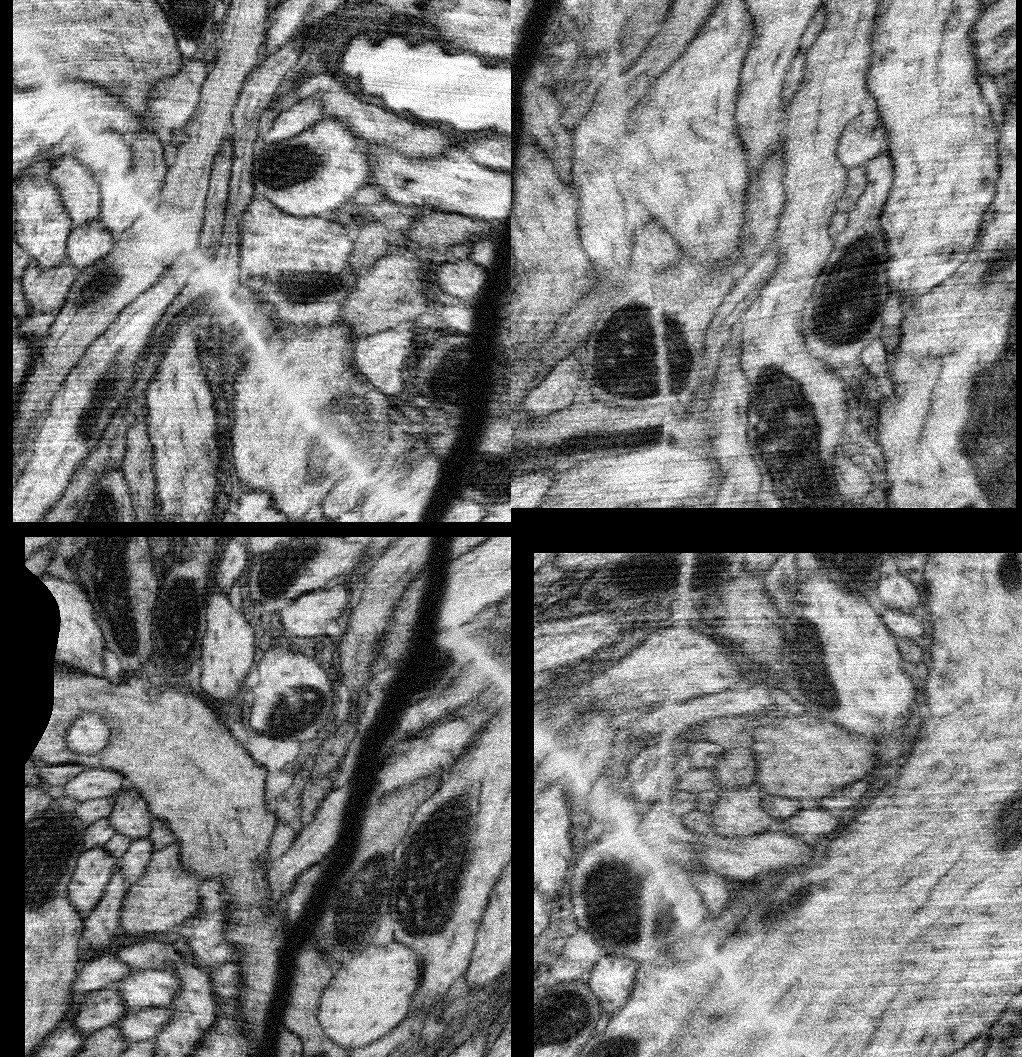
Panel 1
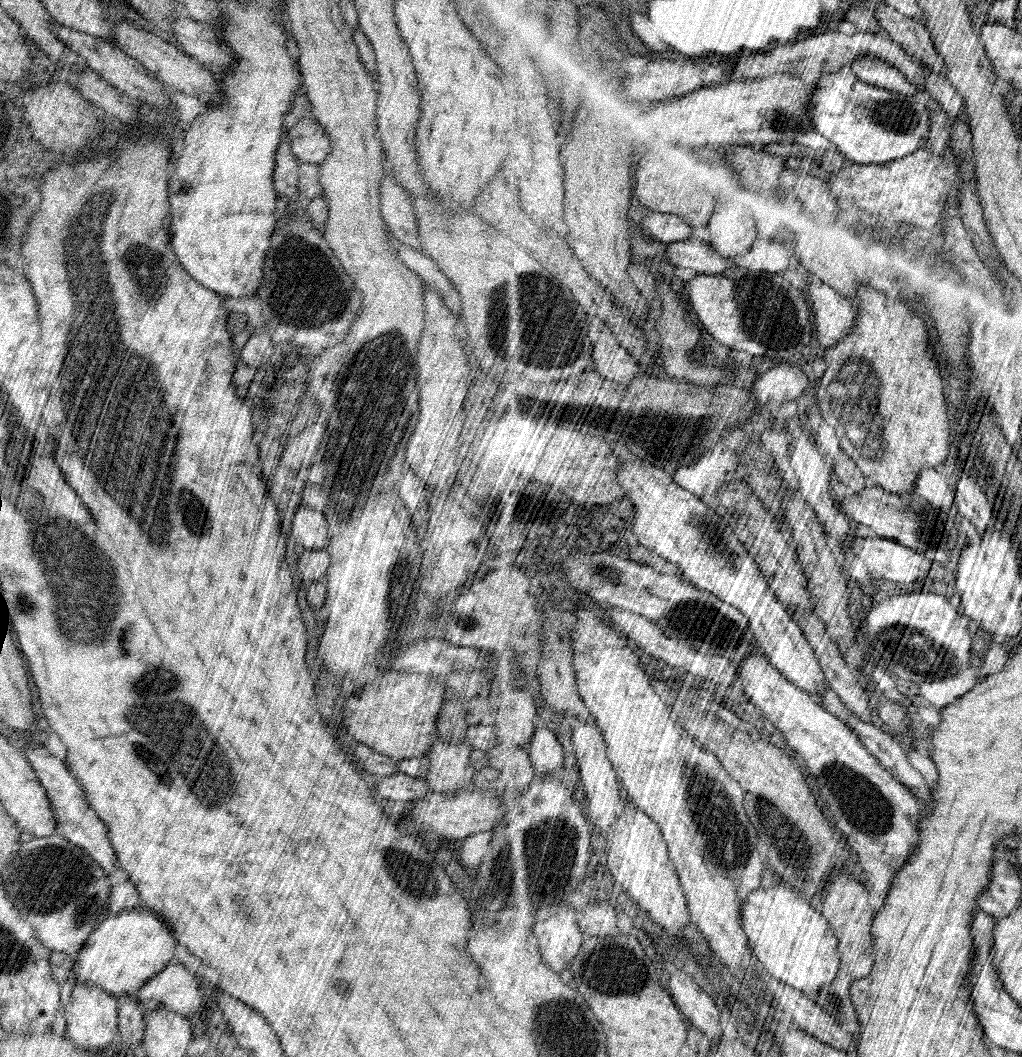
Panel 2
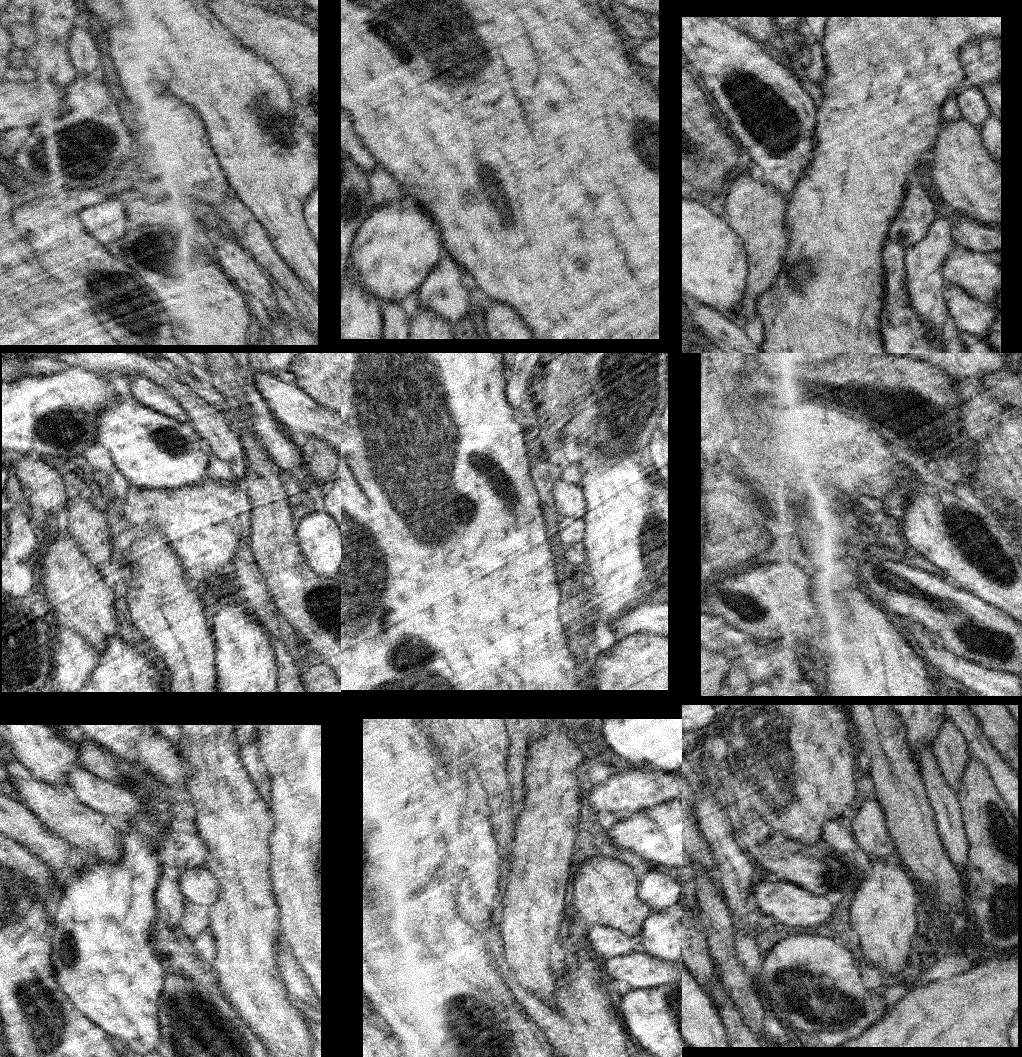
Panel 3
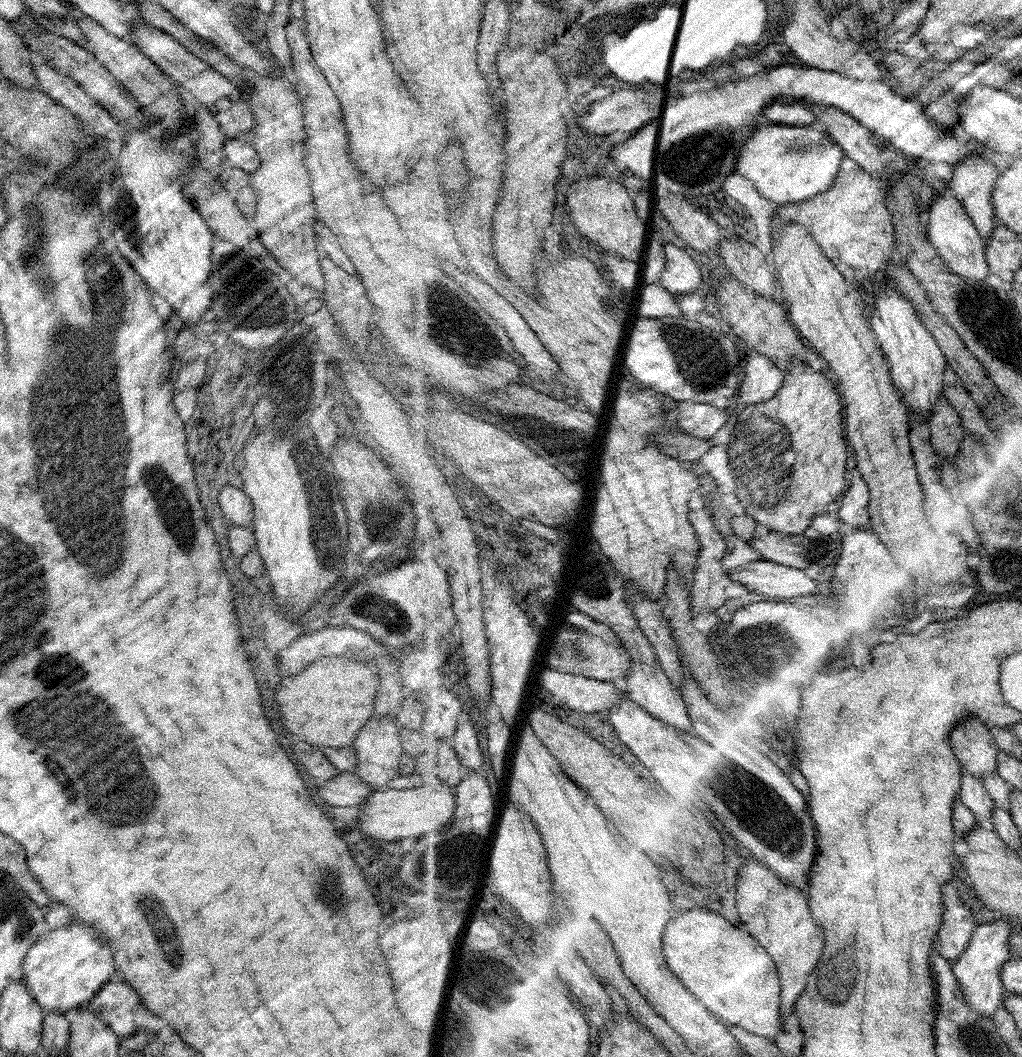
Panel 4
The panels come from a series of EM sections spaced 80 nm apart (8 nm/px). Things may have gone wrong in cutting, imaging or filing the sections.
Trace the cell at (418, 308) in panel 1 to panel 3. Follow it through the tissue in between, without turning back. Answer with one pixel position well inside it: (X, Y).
(71, 582)

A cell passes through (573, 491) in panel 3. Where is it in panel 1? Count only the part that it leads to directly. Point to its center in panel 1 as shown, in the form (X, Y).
(898, 593)

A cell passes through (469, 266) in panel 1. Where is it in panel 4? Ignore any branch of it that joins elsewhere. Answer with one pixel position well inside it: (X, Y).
(684, 274)

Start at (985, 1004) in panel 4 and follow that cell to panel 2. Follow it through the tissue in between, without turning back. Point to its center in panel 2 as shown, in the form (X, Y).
(1011, 955)

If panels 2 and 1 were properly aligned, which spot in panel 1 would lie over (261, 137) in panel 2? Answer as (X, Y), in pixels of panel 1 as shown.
(913, 129)

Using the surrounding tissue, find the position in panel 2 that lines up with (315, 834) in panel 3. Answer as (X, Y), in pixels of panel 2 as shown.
(416, 100)

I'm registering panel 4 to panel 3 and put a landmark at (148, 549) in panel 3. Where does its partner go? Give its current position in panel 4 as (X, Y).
(800, 264)

